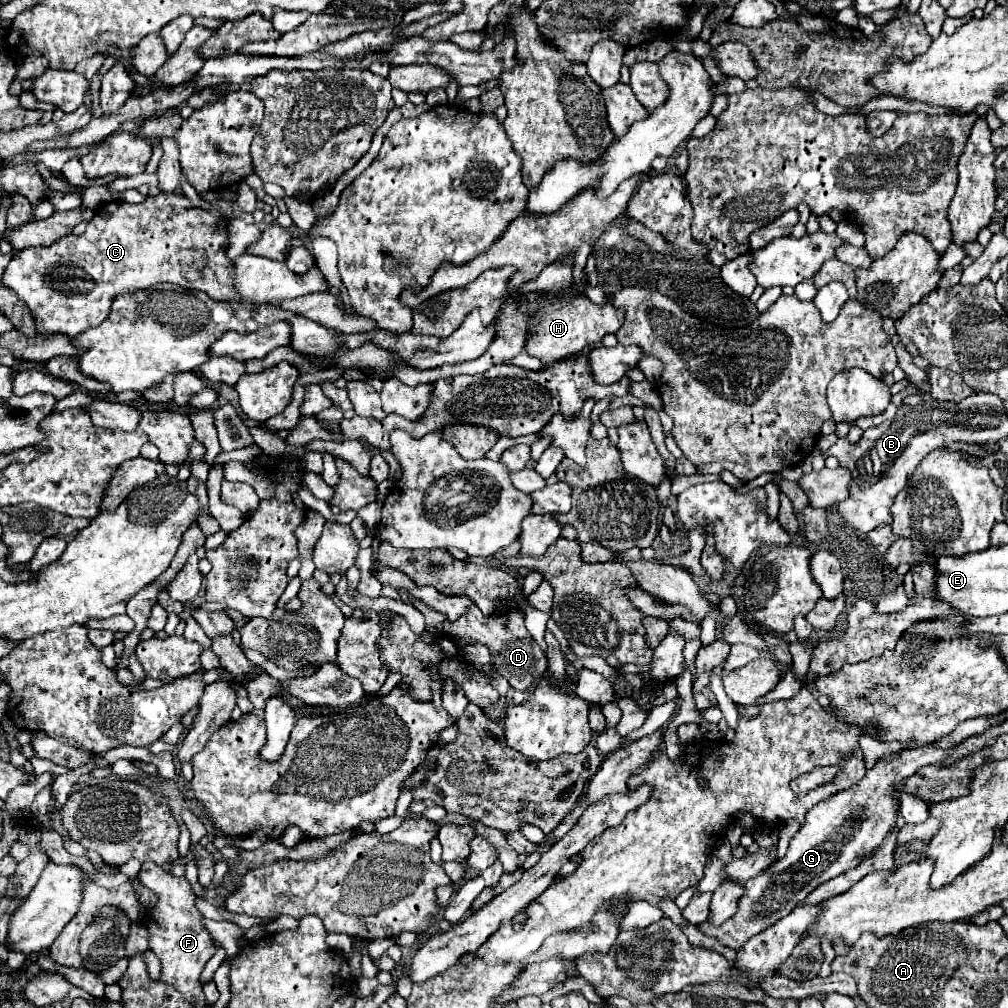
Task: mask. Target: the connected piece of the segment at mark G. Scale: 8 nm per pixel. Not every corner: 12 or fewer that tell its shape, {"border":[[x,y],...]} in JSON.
{"border":[[967,741],[901,749],[805,815],[787,855],[699,929],[735,951],[853,869],[897,819],[895,783]]}

